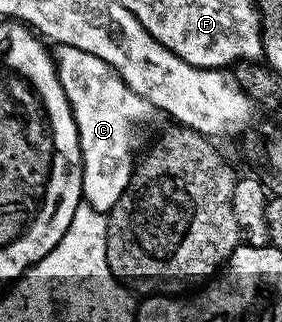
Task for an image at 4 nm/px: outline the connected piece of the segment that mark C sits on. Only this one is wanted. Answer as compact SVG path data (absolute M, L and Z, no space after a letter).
M55 45L52 50L54 65L58 67L58 79L64 88L64 96L68 96L68 104L72 108L72 116L76 120L76 128L80 136L80 152L82 153L82 196L85 205L96 208L96 212L109 215L110 209L120 200L120 196L130 186L130 178L136 167L134 149L138 146L138 130L134 126L142 126L152 115L152 107L144 100L100 56L92 56L92 52L80 52L80 48Z

